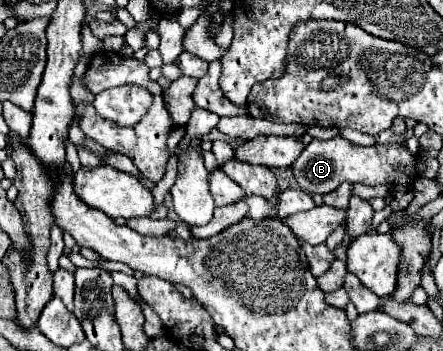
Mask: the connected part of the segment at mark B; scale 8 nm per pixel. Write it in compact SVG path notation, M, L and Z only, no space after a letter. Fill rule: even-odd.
M342 137L320 141L312 139L312 143L300 153L300 157L292 163L292 173L302 191L308 195L318 193L326 195L336 191L342 183L362 183L362 185L380 185L380 183L406 183L412 185L416 179L416 155L406 153L404 145L374 145L374 147L360 147ZM396 163L408 167L408 175L400 175L396 171Z

